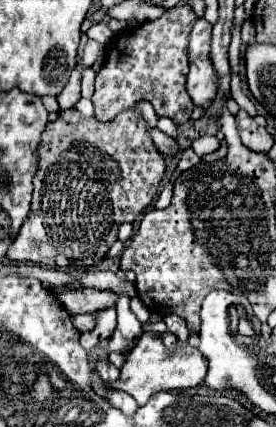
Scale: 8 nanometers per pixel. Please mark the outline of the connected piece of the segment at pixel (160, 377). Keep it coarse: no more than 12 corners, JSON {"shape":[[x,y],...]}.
{"shape":[[143,333],[113,389],[139,405],[157,391],[197,387],[207,361],[185,343]]}

